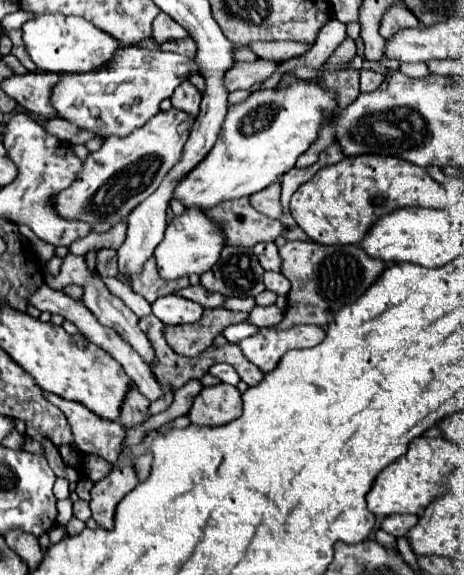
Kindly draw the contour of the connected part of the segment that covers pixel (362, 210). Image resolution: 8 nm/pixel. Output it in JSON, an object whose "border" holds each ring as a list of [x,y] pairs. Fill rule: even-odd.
{"border":[[[382,155],[346,157],[340,163],[322,167],[290,199],[290,215],[316,243],[350,245],[360,243],[370,225],[398,207],[446,207],[446,191],[426,169]],[[384,161],[384,163],[378,163]]]}

